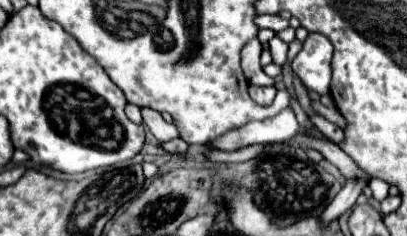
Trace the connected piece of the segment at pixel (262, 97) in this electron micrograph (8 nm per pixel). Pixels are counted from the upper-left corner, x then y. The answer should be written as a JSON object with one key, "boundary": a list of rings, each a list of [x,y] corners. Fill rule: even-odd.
{"boundary":[[[250,86],[250,98],[260,106],[270,106],[274,100],[276,88],[274,86]]]}

